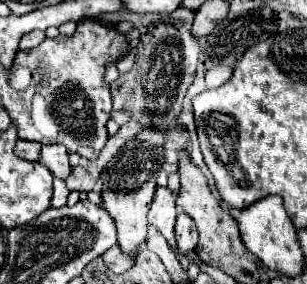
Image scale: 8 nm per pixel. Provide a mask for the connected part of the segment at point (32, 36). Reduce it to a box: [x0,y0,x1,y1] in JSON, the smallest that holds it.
[19,31,45,49]

